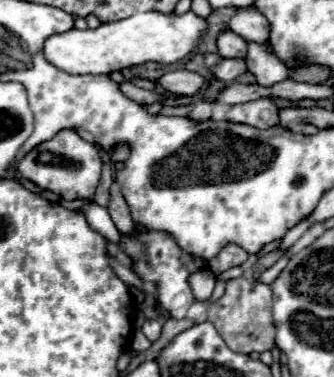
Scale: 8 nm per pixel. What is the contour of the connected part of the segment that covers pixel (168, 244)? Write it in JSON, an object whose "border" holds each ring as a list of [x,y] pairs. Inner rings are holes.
{"border":[[[136,231],[132,235],[120,237],[120,249],[132,259],[132,271],[142,281],[154,281],[158,285],[158,301],[160,305],[174,317],[184,319],[188,307],[194,303],[194,295],[188,283],[188,277],[194,271],[200,271],[208,267],[208,259],[200,259],[194,255],[188,255],[178,247],[174,238],[164,231]]]}

